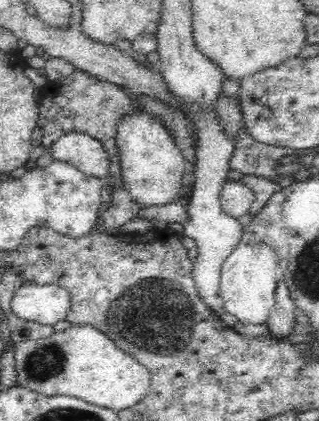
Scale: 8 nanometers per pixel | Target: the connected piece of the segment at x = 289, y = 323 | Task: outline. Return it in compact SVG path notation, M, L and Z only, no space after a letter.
M282 279L277 284L275 294L275 308L264 322L265 326L273 336L293 336L297 328L297 305L291 300L288 286Z

